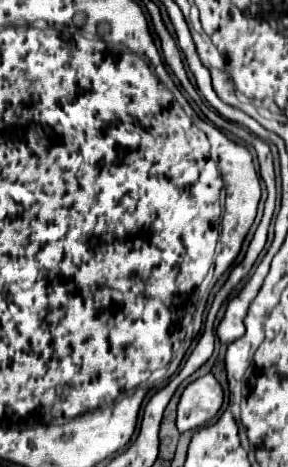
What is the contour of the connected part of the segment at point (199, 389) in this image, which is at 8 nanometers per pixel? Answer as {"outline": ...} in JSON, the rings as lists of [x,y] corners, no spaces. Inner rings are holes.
{"outline":[[[205,374],[191,382],[177,408],[179,432],[207,424],[223,406],[223,388],[213,374]]]}

